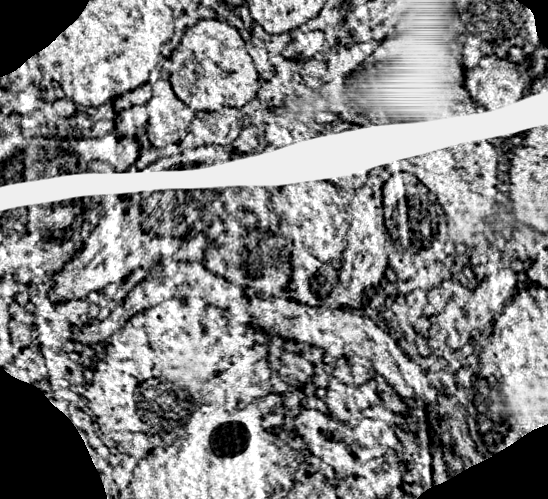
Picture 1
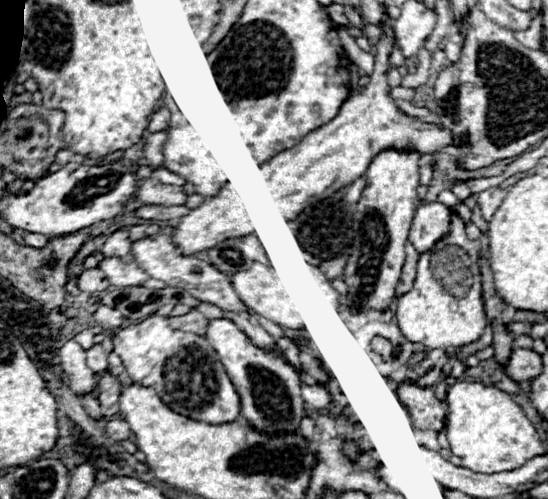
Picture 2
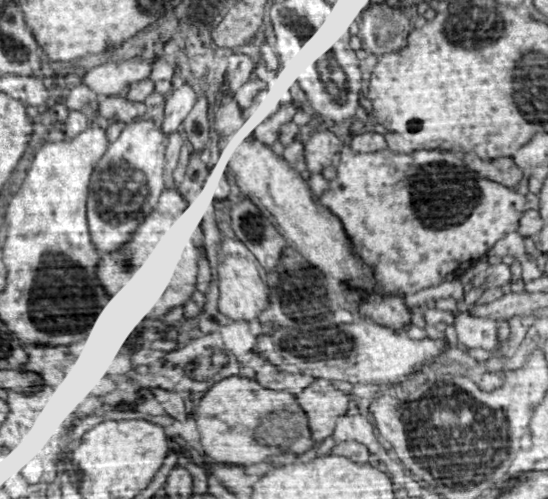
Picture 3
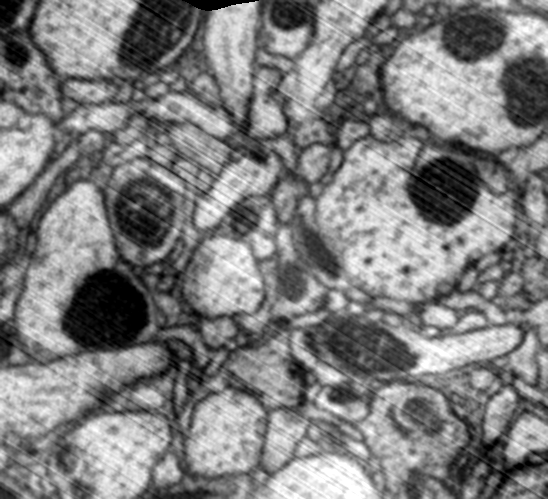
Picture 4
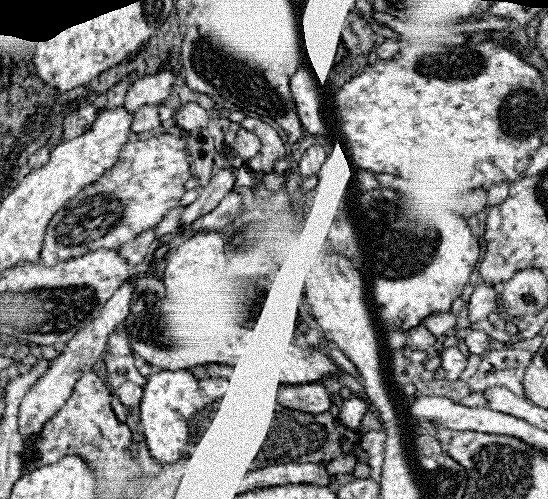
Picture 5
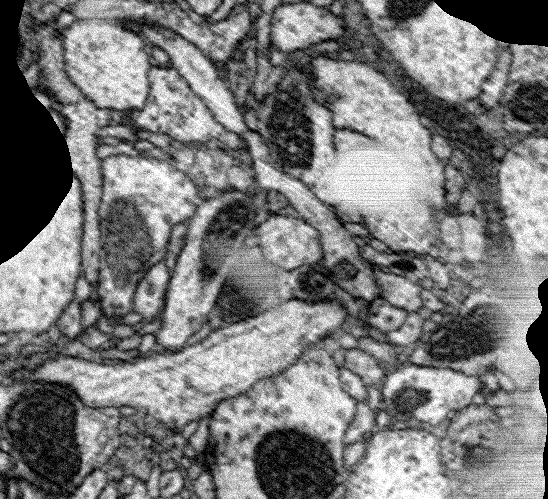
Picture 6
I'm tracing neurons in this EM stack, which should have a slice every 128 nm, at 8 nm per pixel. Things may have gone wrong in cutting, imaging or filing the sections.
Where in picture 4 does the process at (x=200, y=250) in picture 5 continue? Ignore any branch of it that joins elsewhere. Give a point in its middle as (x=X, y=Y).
(x=223, y=279)

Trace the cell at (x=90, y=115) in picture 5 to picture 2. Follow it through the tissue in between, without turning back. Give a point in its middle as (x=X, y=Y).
(x=109, y=388)

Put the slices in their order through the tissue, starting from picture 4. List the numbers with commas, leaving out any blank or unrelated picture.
4, 1, 3, 2, 6, 5

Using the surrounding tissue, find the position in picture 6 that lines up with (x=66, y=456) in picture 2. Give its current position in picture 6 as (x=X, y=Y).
(x=491, y=139)

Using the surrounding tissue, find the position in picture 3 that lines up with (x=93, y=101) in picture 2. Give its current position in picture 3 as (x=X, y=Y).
(x=419, y=78)

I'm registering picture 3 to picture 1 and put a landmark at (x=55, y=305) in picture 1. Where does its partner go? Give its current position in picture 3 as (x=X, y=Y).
(x=473, y=335)

